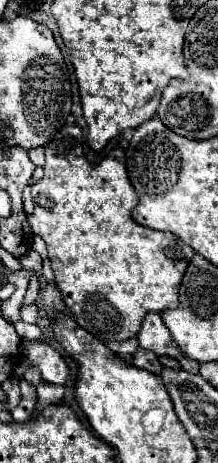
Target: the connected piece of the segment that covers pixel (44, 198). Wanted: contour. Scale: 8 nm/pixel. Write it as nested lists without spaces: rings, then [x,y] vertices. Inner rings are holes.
[[[63,126],[57,140],[45,146],[45,154],[45,174],[33,186],[35,212],[29,216],[29,222],[31,232],[41,236],[47,244],[55,284],[81,328],[103,340],[133,338],[147,312],[177,308],[179,282],[193,258],[193,248],[181,242],[175,234],[149,230],[131,218],[131,210],[137,206],[137,192],[125,170],[123,148],[115,148],[99,164],[91,164],[81,148],[81,128]]]

